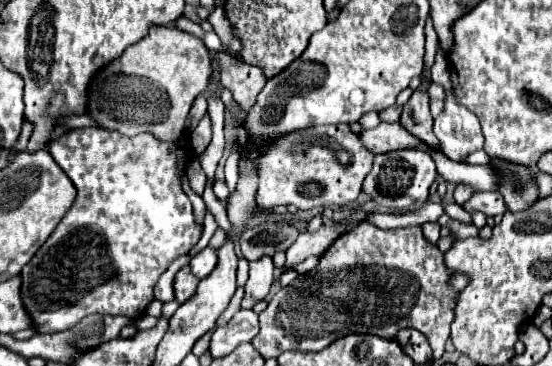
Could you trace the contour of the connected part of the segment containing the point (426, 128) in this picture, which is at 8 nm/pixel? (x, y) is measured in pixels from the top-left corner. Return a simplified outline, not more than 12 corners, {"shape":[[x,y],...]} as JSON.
{"shape":[[430,82],[404,104],[400,124],[428,146],[440,144],[432,132]]}

